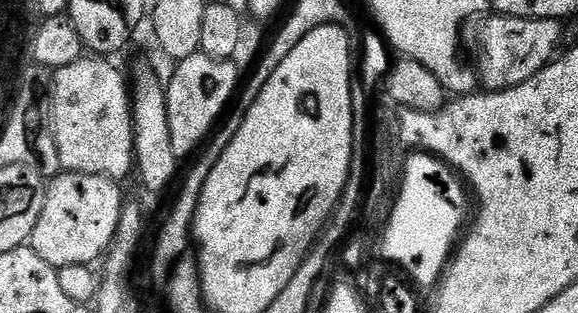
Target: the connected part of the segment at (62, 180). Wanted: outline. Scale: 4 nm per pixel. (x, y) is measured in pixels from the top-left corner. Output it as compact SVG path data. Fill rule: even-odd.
M64 172L51 181L52 184L44 192L44 205L42 214L34 226L30 237L30 246L51 268L57 270L68 266L96 263L107 253L112 246L112 240L116 236L122 199L117 181L107 180L105 176L86 176L77 172Z

